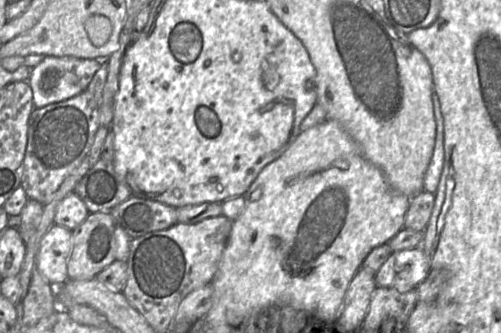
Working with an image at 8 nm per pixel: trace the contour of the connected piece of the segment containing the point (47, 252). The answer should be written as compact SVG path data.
M53 224L40 242L37 266L54 287L62 286L69 279L67 261L71 250L71 234L68 228Z

